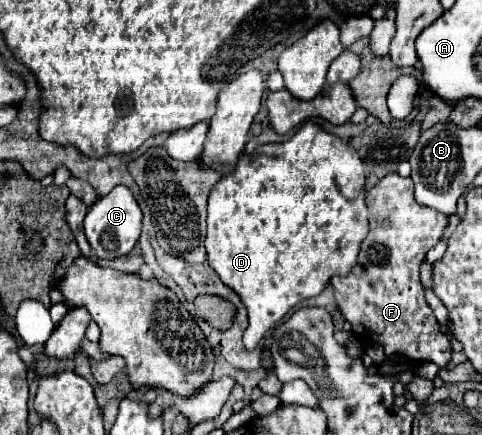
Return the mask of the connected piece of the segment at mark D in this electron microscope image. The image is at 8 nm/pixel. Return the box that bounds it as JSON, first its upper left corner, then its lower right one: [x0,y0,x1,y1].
[206,122,368,348]

